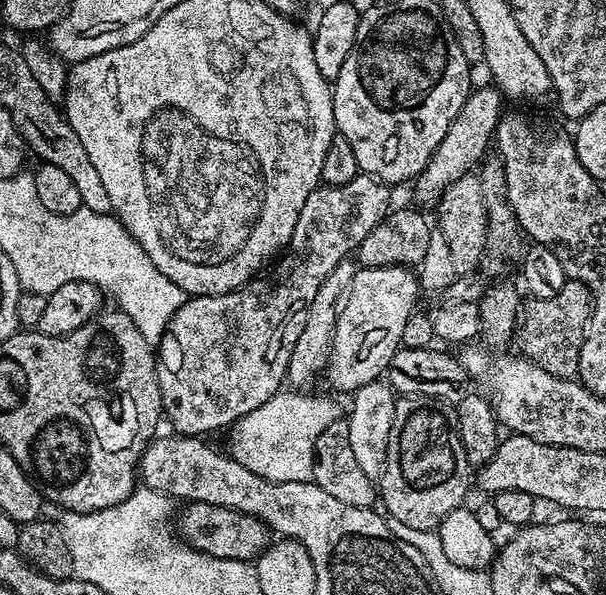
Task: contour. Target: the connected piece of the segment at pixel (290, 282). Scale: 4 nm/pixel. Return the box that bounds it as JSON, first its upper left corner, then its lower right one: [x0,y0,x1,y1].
[156,172,390,436]

